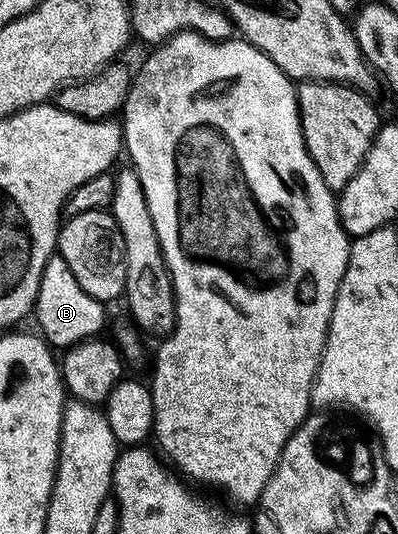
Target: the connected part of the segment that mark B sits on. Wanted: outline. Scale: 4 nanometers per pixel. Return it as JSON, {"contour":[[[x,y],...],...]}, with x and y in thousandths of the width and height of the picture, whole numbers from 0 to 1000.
{"contour":[[[148,474],[128,476],[123,487],[113,487],[83,596],[98,601],[95,616],[106,620],[131,650],[191,648],[198,640],[216,640],[221,633],[256,627],[261,624],[256,620],[259,581],[264,581],[261,567],[224,554],[224,547],[214,547],[214,539],[193,532],[193,517],[183,517],[173,494],[163,494],[163,487]]]}

